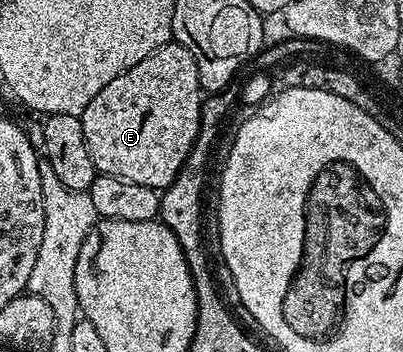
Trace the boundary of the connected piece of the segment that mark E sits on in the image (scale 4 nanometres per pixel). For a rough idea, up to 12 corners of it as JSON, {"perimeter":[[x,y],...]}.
{"perimeter":[[163,44],[85,106],[96,173],[167,188],[204,99]]}

